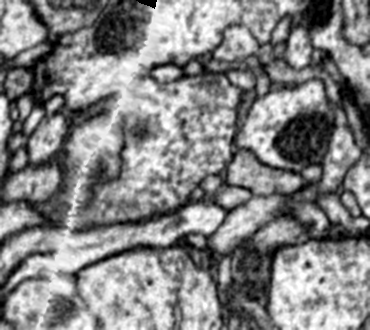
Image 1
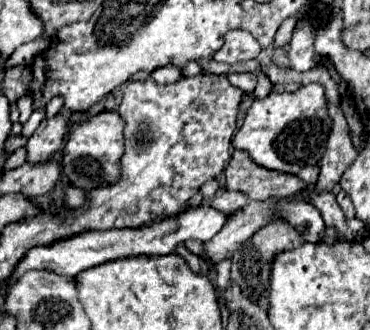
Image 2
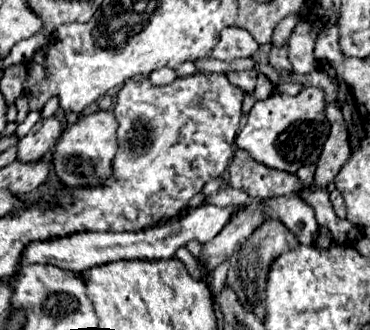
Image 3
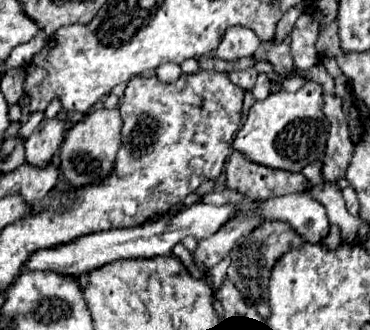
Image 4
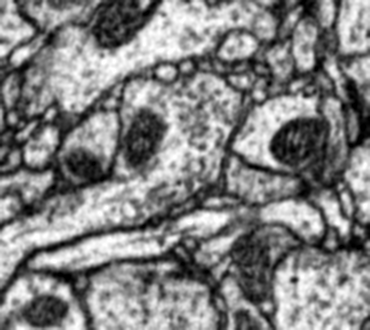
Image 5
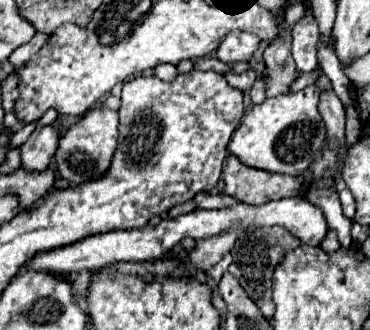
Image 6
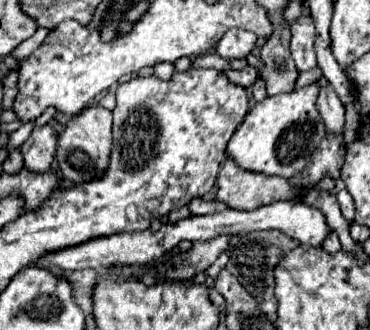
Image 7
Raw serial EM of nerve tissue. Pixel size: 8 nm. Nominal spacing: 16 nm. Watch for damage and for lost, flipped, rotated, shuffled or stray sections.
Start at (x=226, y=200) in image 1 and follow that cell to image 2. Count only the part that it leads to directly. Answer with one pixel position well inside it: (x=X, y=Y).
(x=230, y=201)

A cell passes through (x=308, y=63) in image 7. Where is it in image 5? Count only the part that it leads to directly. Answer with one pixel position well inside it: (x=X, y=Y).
(x=305, y=37)

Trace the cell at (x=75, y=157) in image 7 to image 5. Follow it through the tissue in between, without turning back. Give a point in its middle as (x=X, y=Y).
(x=86, y=154)

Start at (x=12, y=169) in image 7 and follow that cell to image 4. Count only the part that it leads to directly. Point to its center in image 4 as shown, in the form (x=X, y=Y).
(x=13, y=162)

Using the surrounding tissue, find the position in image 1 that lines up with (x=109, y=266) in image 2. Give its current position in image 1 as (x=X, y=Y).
(x=113, y=261)

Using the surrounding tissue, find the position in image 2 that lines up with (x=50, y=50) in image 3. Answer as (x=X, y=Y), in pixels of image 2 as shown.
(x=51, y=53)

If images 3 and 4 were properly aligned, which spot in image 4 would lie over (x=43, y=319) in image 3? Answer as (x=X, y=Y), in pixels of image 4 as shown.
(x=36, y=326)

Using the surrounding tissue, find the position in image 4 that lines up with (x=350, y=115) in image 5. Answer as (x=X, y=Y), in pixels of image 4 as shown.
(x=350, y=114)

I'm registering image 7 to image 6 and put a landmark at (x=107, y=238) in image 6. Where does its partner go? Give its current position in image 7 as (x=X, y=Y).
(x=112, y=239)

